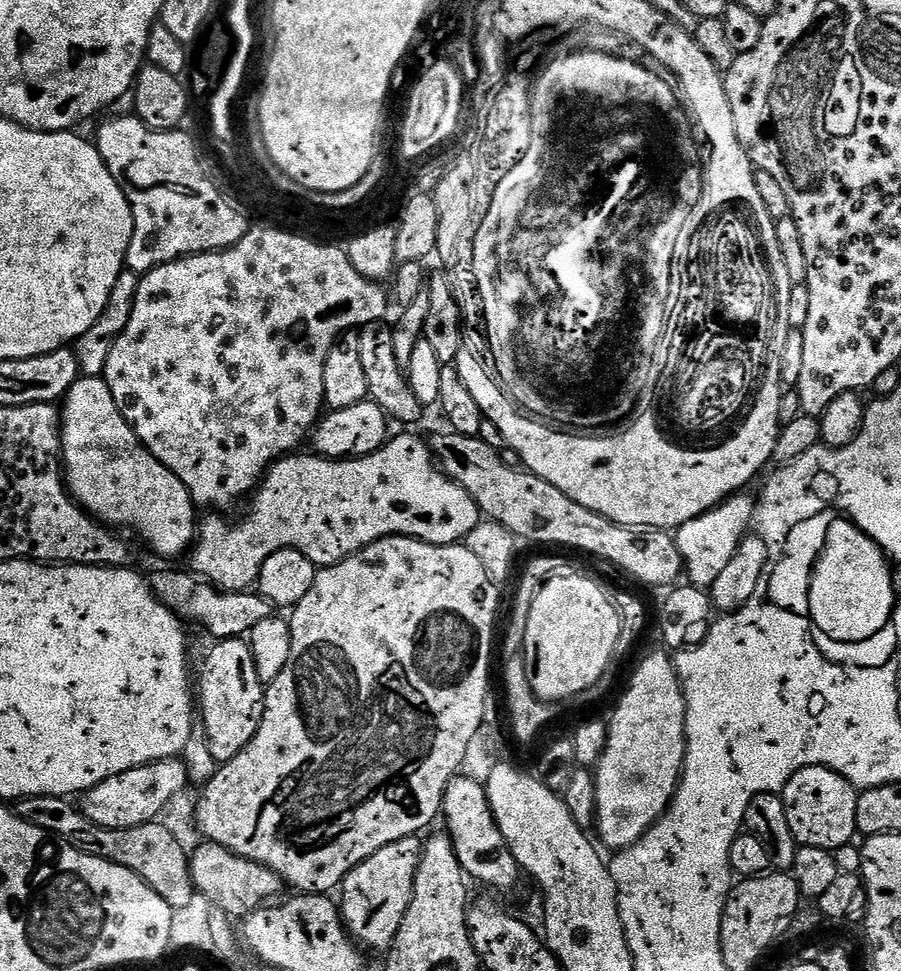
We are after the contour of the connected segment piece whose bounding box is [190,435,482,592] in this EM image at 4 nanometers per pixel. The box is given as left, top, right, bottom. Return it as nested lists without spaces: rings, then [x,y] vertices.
[[[393,435],[388,443],[383,444],[374,454],[357,456],[354,460],[329,460],[319,454],[311,454],[312,456],[300,455],[286,456],[283,460],[276,461],[264,473],[259,488],[256,489],[251,497],[250,503],[252,505],[249,506],[248,513],[241,520],[236,520],[231,524],[230,521],[223,520],[220,517],[223,515],[208,514],[205,515],[208,516],[205,520],[203,517],[199,521],[198,535],[190,552],[190,557],[192,556],[191,571],[207,580],[209,584],[215,584],[217,588],[222,588],[226,592],[242,592],[251,589],[259,581],[260,571],[266,562],[266,558],[270,558],[270,554],[278,554],[278,550],[283,548],[298,550],[302,554],[306,554],[306,558],[310,558],[310,562],[314,562],[320,568],[329,568],[331,564],[342,562],[346,557],[352,556],[355,552],[360,552],[374,541],[381,540],[387,536],[412,536],[416,540],[424,540],[428,544],[459,544],[467,541],[470,533],[482,522],[482,513],[480,507],[474,502],[474,498],[470,498],[470,494],[465,488],[458,486],[458,482],[454,482],[440,469],[440,465],[436,463],[436,457],[432,454],[431,447],[425,441],[423,444],[416,436]]]

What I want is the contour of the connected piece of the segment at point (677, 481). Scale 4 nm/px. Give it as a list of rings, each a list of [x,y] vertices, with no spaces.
[[[465,346],[458,350],[458,358],[456,359],[455,367],[458,370],[458,378],[462,378],[462,382],[466,385],[466,391],[474,397],[474,402],[478,402],[478,410],[482,410],[485,420],[494,422],[494,426],[498,426],[498,430],[502,433],[502,438],[506,438],[508,448],[511,451],[516,451],[516,456],[521,465],[527,471],[532,472],[538,478],[542,478],[546,482],[550,482],[550,486],[558,486],[558,490],[562,490],[562,494],[566,494],[566,498],[574,498],[574,502],[578,502],[578,506],[586,506],[586,510],[594,510],[594,514],[602,514],[610,522],[621,524],[622,526],[630,526],[631,528],[658,528],[661,530],[675,530],[681,528],[686,522],[690,522],[694,518],[698,518],[702,514],[706,514],[712,508],[717,508],[719,504],[724,503],[730,496],[737,495],[764,467],[768,464],[768,459],[771,461],[776,454],[776,443],[782,431],[780,423],[780,398],[782,395],[782,381],[777,372],[772,372],[772,377],[769,377],[768,387],[765,388],[764,396],[760,397],[760,405],[756,407],[756,412],[752,412],[752,420],[748,420],[748,428],[740,433],[740,439],[733,440],[732,444],[728,444],[728,448],[722,449],[721,452],[707,452],[705,456],[688,456],[687,452],[676,451],[674,448],[668,448],[662,439],[662,434],[656,433],[656,425],[649,420],[639,418],[633,419],[625,432],[620,432],[617,436],[608,436],[612,434],[573,434],[568,430],[561,430],[556,426],[549,426],[547,423],[541,422],[539,419],[533,418],[531,415],[525,414],[514,403],[511,396],[501,386],[501,383],[493,376],[493,373],[488,373],[489,365],[485,360],[475,352],[471,346]]]

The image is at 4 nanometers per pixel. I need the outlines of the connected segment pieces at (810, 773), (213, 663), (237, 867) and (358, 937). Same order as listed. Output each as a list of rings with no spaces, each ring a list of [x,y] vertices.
[[[803,768],[790,778],[784,787],[782,799],[786,806],[786,822],[794,834],[797,845],[806,848],[835,850],[849,847],[857,839],[857,789],[850,781],[828,768]]]
[[[247,639],[239,640],[217,640],[211,645],[208,657],[204,660],[204,681],[198,688],[198,696],[204,699],[204,717],[202,723],[208,732],[210,742],[210,754],[214,754],[217,765],[225,764],[242,754],[244,747],[254,738],[258,726],[264,717],[264,693],[266,685],[258,678],[258,670],[254,664],[252,647],[248,645]]]
[[[200,842],[196,852],[191,853],[192,881],[197,893],[212,903],[219,911],[228,913],[232,918],[243,918],[249,912],[265,907],[275,901],[280,891],[286,888],[283,880],[274,870],[253,860],[242,858],[230,850],[211,842]]]
[[[407,836],[398,842],[390,842],[390,846],[382,846],[382,850],[366,858],[366,862],[359,864],[344,880],[344,901],[341,899],[338,904],[344,926],[357,945],[363,946],[369,953],[384,954],[391,949],[402,926],[402,918],[406,918],[406,910],[412,901],[421,855],[421,837]]]

